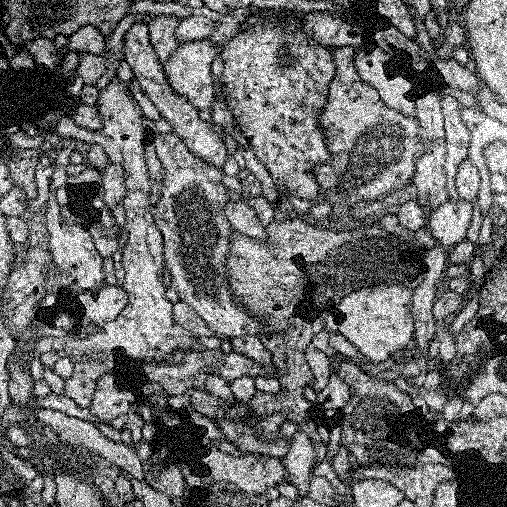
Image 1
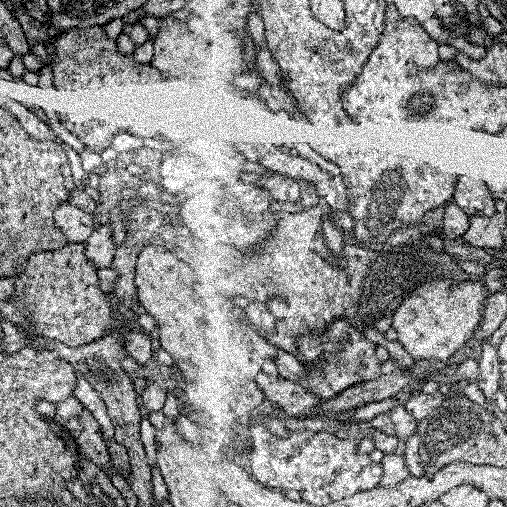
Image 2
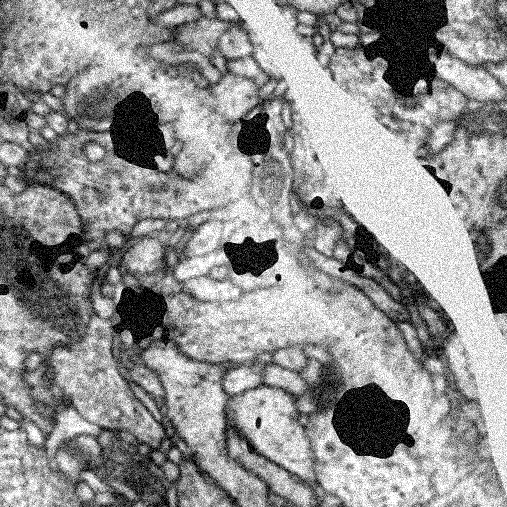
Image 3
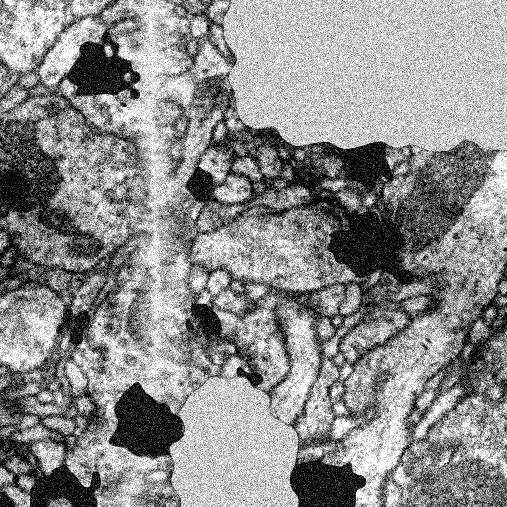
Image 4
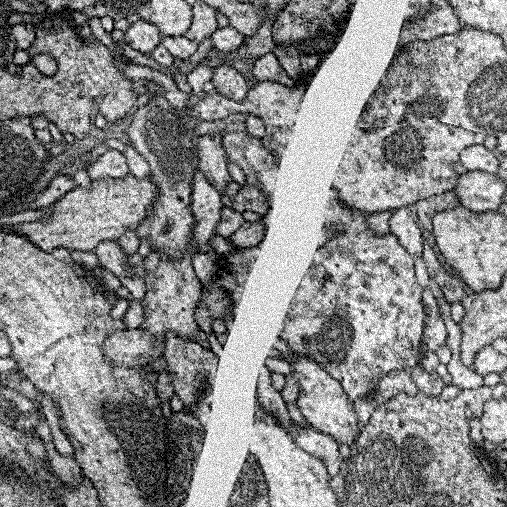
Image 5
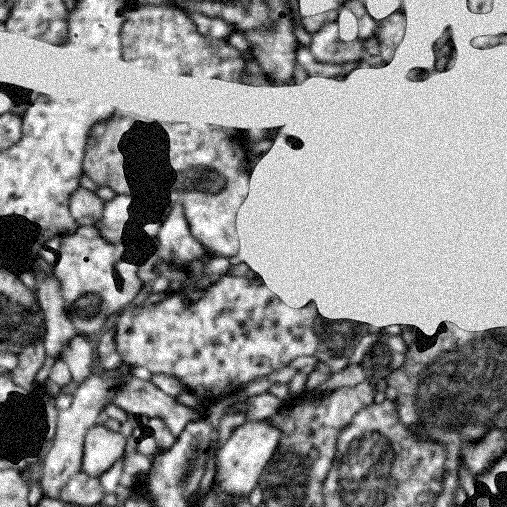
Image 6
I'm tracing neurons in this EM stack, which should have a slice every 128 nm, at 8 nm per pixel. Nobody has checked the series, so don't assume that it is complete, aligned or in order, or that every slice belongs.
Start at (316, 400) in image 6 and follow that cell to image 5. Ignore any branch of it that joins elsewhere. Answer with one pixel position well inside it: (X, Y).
(187, 363)

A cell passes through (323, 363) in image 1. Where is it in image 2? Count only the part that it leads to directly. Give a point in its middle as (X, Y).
(404, 428)

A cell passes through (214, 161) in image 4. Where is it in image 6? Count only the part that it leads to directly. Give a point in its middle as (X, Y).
(332, 45)

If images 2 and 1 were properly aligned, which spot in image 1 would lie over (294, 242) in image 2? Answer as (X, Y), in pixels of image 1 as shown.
(229, 253)

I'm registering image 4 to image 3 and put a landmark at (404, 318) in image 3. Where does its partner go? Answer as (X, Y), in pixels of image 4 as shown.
(105, 279)

